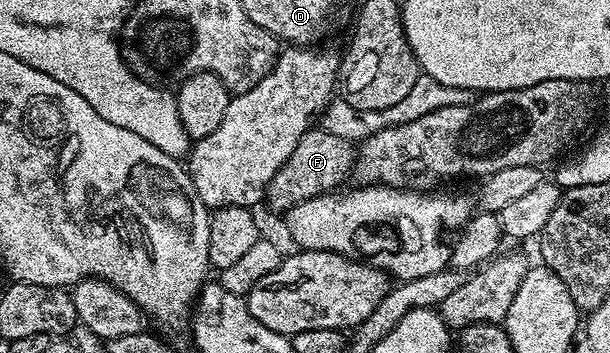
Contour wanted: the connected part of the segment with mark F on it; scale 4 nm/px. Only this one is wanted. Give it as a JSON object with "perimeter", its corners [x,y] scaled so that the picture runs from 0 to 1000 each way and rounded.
{"perimeter":[[[508,365],[482,411],[475,445],[449,490],[436,544],[436,578],[446,598],[469,603],[477,586],[487,586],[495,569],[513,564],[518,552],[543,544],[549,518],[557,516],[564,493],[580,473],[580,428],[572,397],[548,388],[548,377],[534,377],[523,365]]]}

